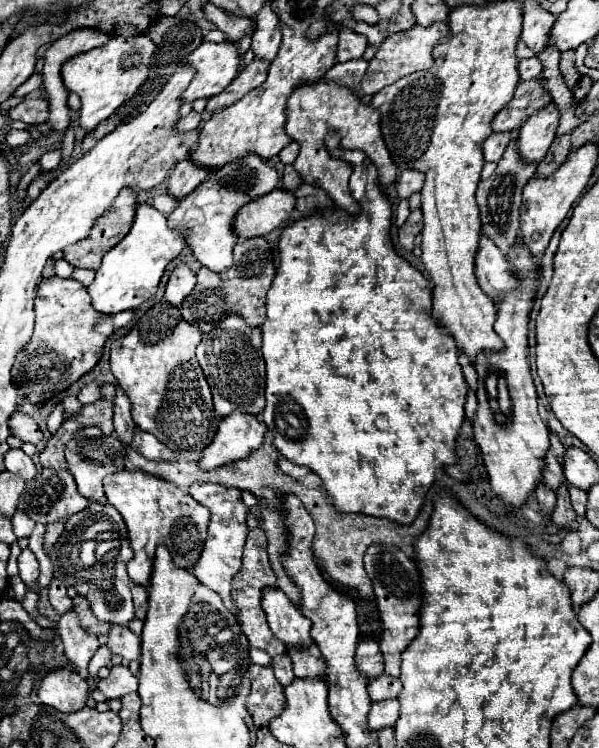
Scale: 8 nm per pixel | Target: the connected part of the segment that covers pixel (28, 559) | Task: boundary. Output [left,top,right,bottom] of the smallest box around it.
[19,549,39,590]

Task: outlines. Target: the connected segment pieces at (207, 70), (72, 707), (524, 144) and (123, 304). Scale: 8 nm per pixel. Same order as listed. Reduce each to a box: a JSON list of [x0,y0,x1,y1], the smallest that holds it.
[[181,41,239,103],[37,667,89,713],[519,103,559,161],[87,203,187,315]]

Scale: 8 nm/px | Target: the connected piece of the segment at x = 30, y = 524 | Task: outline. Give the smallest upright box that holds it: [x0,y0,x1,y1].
[13,509,35,539]

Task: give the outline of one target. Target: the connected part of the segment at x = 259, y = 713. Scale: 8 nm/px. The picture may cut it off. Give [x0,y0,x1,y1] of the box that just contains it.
[245,663,283,729]

